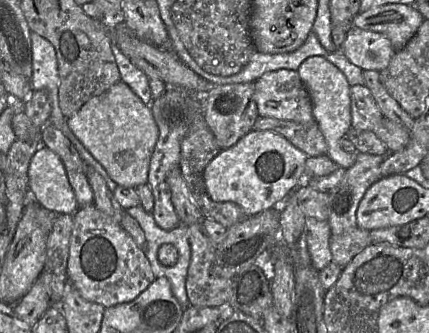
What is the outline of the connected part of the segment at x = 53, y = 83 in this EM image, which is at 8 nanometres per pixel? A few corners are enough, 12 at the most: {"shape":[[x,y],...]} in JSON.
{"shape":[[30,33],[33,90],[46,90],[49,121],[113,192],[117,184],[70,130],[59,107],[54,46]]}

